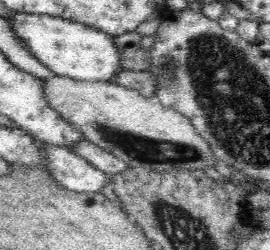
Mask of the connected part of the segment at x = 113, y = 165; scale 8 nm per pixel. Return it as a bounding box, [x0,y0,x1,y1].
[68,139,130,176]

